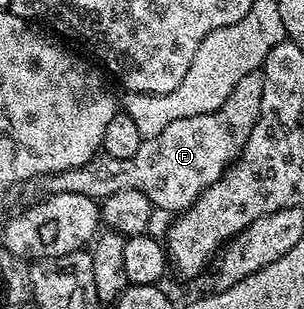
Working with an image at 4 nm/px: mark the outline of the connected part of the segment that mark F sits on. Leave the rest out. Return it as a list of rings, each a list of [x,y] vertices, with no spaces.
[[[261,73],[244,76],[236,88],[210,114],[197,114],[184,120],[172,120],[160,136],[144,138],[136,156],[128,160],[116,160],[105,156],[89,158],[76,168],[61,170],[45,179],[46,190],[51,194],[72,192],[76,196],[88,196],[101,200],[116,192],[144,192],[150,205],[162,210],[181,212],[187,210],[223,172],[242,155],[248,136],[260,116],[260,100],[264,96],[264,80]]]

